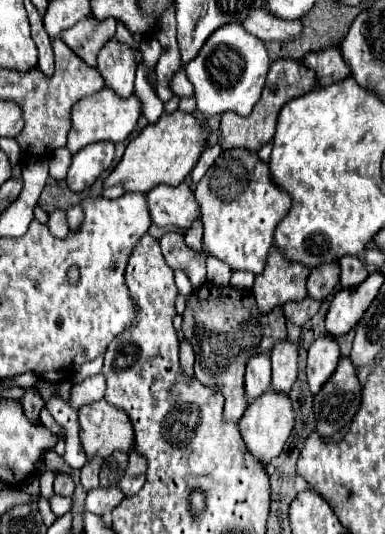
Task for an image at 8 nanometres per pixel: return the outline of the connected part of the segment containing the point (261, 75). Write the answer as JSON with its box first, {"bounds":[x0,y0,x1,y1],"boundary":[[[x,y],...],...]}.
{"bounds":[185,24,269,118],"boundary":[[[241,24],[221,26],[207,38],[197,58],[185,64],[185,74],[195,88],[197,110],[205,118],[229,110],[239,116],[249,116],[261,96],[269,64],[265,44],[259,38],[249,34]]]}

